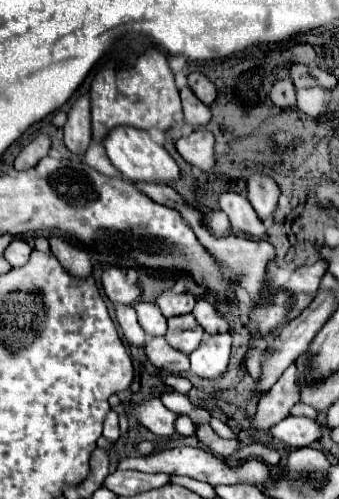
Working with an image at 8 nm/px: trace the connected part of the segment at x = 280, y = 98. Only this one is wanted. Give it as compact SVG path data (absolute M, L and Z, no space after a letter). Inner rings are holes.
M282 79L276 81L272 91L270 91L270 99L274 105L286 109L286 107L294 107L296 105L296 89L294 83L290 79Z

